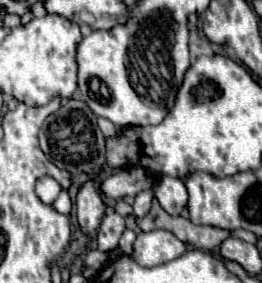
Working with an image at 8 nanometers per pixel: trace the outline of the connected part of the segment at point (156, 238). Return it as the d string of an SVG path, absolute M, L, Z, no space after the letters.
M157 229L137 235L131 257L143 267L155 267L169 263L185 253L187 253L187 245L181 239L177 239L171 231Z

